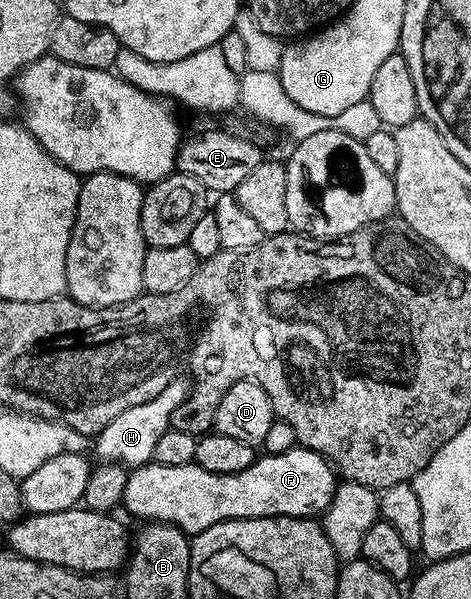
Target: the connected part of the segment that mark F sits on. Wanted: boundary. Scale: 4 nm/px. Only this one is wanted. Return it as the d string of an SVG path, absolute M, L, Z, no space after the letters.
M300 447L282 453L258 456L257 460L251 463L251 467L234 473L203 471L203 467L199 467L196 463L179 467L150 463L136 466L130 472L125 488L123 509L134 513L137 517L145 517L141 519L146 522L176 525L185 534L196 535L207 531L207 527L215 523L241 521L244 517L316 518L324 514L332 503L333 493L336 492L338 484L338 474L328 461L324 461L315 451Z

